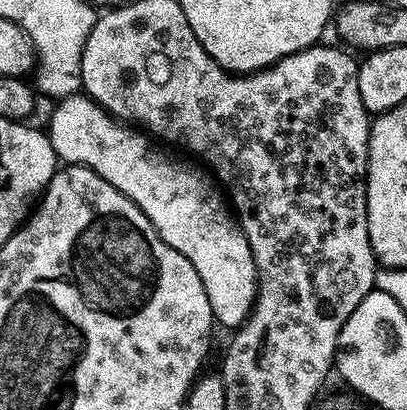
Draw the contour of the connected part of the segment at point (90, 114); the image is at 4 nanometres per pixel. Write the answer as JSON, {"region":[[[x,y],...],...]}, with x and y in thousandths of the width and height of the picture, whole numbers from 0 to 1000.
{"region":[[[206,229],[143,241],[135,259],[140,266],[120,283],[115,329],[143,393],[224,412],[233,424],[243,424],[243,434],[273,444],[283,463],[322,483],[322,493],[332,493],[332,502],[342,502],[342,512],[361,522],[361,532],[386,559],[391,580],[400,580],[410,600],[440,610],[440,620],[450,620],[450,629],[459,629],[469,649],[479,649],[479,668],[489,668],[499,707],[509,707],[509,737],[518,737],[526,783],[541,798],[545,790],[548,798],[563,800],[560,805],[590,800],[631,734],[631,661],[602,566],[568,515],[555,480],[518,437],[516,422],[482,398],[452,400],[405,371],[383,371],[376,363],[378,344],[354,320],[290,298]]]}

